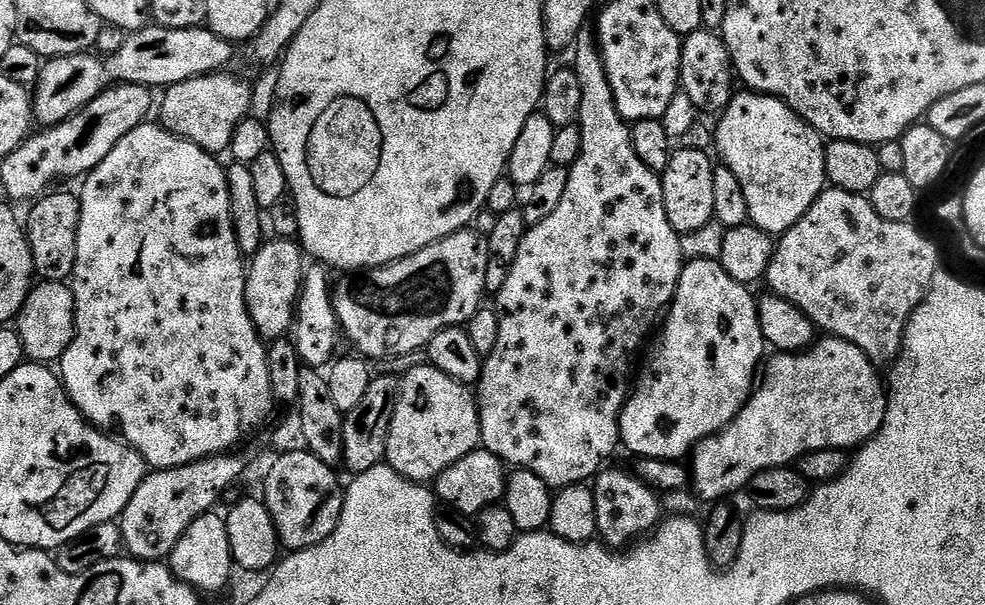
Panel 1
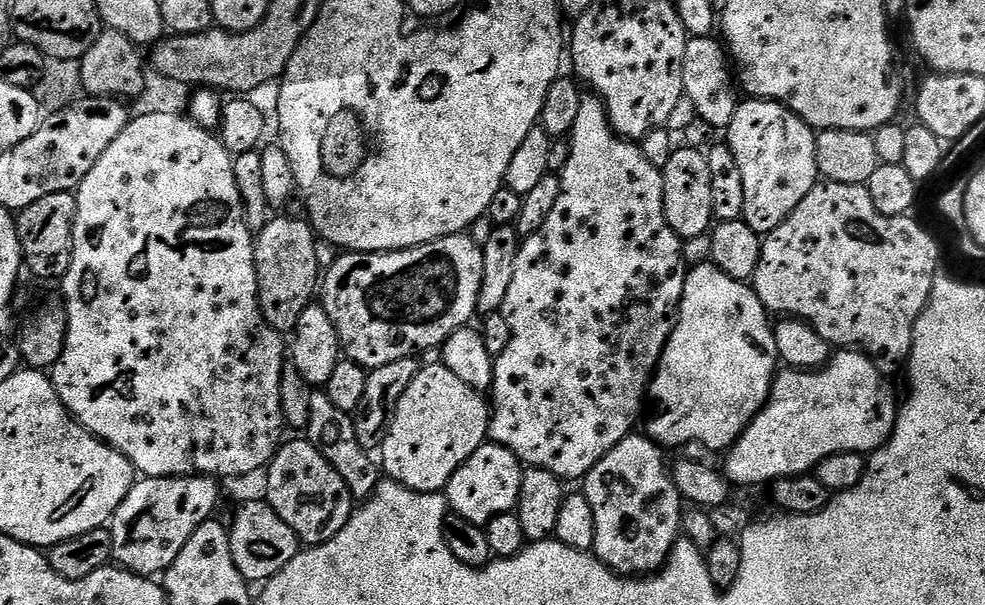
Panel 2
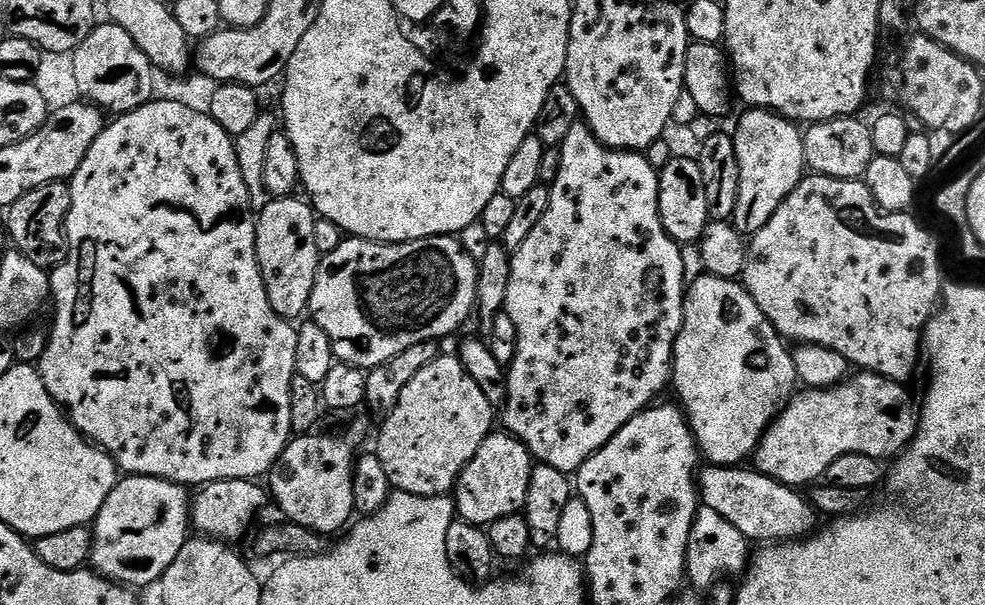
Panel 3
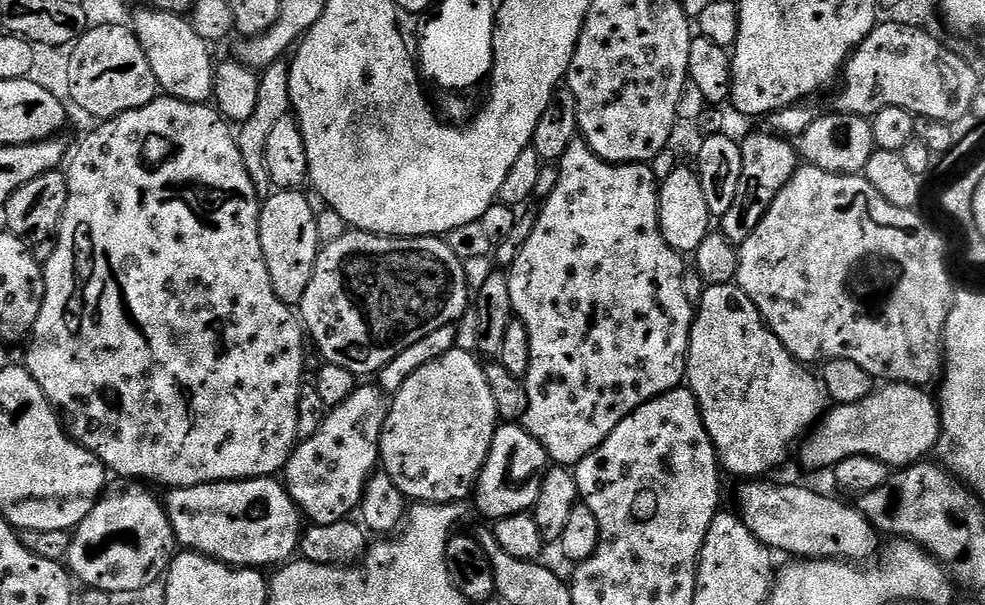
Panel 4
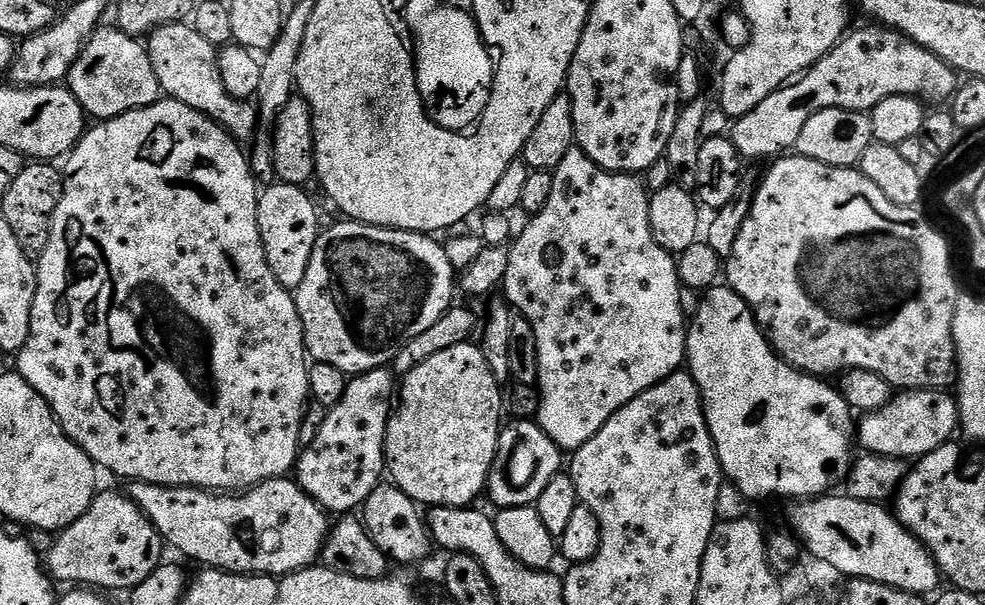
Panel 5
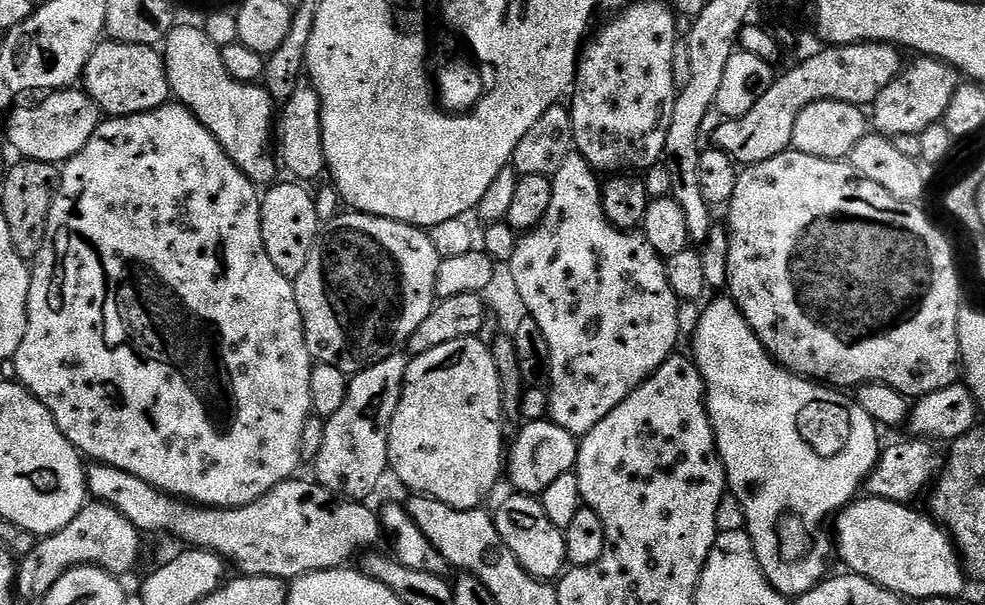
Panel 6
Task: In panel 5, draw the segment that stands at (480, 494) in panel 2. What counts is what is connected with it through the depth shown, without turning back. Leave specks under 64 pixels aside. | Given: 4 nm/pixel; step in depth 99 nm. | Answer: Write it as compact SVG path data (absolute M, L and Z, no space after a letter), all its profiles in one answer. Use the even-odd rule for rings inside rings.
M516 420L500 433L498 450L494 454L492 469L488 475L486 496L496 503L497 509L535 505L537 498L546 490L550 478L561 475L562 450L532 420Z

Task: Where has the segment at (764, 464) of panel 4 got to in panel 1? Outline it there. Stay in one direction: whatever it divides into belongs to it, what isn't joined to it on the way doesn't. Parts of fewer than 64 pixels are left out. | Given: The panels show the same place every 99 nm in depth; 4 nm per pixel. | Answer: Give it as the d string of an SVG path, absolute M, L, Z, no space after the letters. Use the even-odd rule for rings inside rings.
M689 259L685 263L682 274L680 275L680 281L676 287L676 297L672 300L670 311L666 316L666 323L663 325L663 328L665 328L664 333L660 336L660 345L657 346L656 353L649 358L648 365L644 369L642 369L643 367L639 369L638 375L634 380L634 387L631 389L628 397L628 402L625 404L623 410L620 411L620 439L623 447L625 449L628 447L633 452L633 457L683 461L693 451L695 445L706 439L707 436L715 436L717 432L721 432L726 425L734 422L736 415L744 409L745 402L753 394L754 381L757 379L758 369L765 359L764 352L766 353L762 326L758 322L758 310L756 309L757 297L755 295L751 296L748 292L751 292L749 285L739 284L737 280L730 278L730 274L726 274L726 270L720 264L719 259Z

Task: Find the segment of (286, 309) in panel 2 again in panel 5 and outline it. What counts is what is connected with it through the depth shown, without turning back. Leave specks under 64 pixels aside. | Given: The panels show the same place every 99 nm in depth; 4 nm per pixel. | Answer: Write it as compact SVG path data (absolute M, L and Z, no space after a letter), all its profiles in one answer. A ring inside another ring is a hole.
M269 184L259 193L256 201L258 230L270 270L283 288L295 290L306 278L306 266L310 266L310 254L314 254L316 238L320 235L321 213L316 204L298 184Z

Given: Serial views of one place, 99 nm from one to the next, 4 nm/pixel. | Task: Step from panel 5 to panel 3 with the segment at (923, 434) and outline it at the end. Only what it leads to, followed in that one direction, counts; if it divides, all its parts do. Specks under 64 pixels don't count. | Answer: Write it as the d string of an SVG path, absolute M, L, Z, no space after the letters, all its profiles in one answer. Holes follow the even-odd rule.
M860 370L833 388L797 391L760 439L754 453L755 471L800 490L803 489L803 484L812 486L823 481L828 475L830 465L842 458L842 454L870 454L870 458L881 462L891 461L916 436L918 408L917 405L908 404L908 392L904 388L907 387L901 381L887 380L877 372Z

